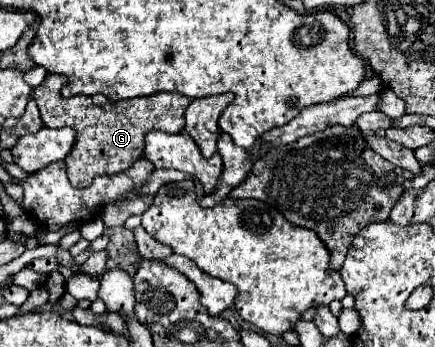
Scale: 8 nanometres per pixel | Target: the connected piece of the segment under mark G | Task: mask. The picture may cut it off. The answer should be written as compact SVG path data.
M46 75L46 79L34 89L32 97L40 109L42 123L46 127L72 127L76 131L76 143L72 151L66 155L66 173L74 187L88 187L94 177L98 175L114 175L126 171L136 159L142 157L144 151L144 135L148 131L164 131L164 133L182 133L184 131L184 111L190 105L190 99L170 91L170 93L154 93L142 99L130 99L130 101L106 101L104 105L96 105L92 97L86 95L74 95L64 99L60 95L60 89L66 85L64 75Z

